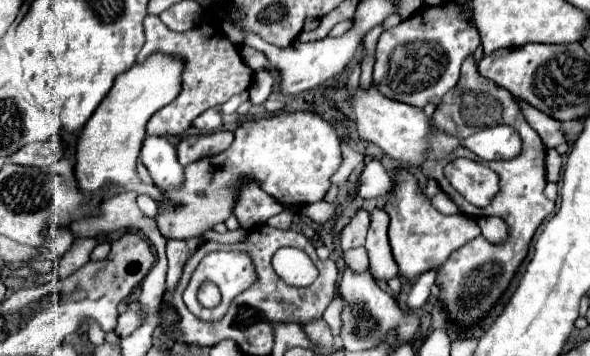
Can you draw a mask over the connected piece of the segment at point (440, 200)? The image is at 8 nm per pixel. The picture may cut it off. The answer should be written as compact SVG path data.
M438 191L438 193L434 195L432 205L434 205L440 213L448 213L448 215L458 213L458 205L454 205L454 201L452 201L446 193L442 193L442 191Z

